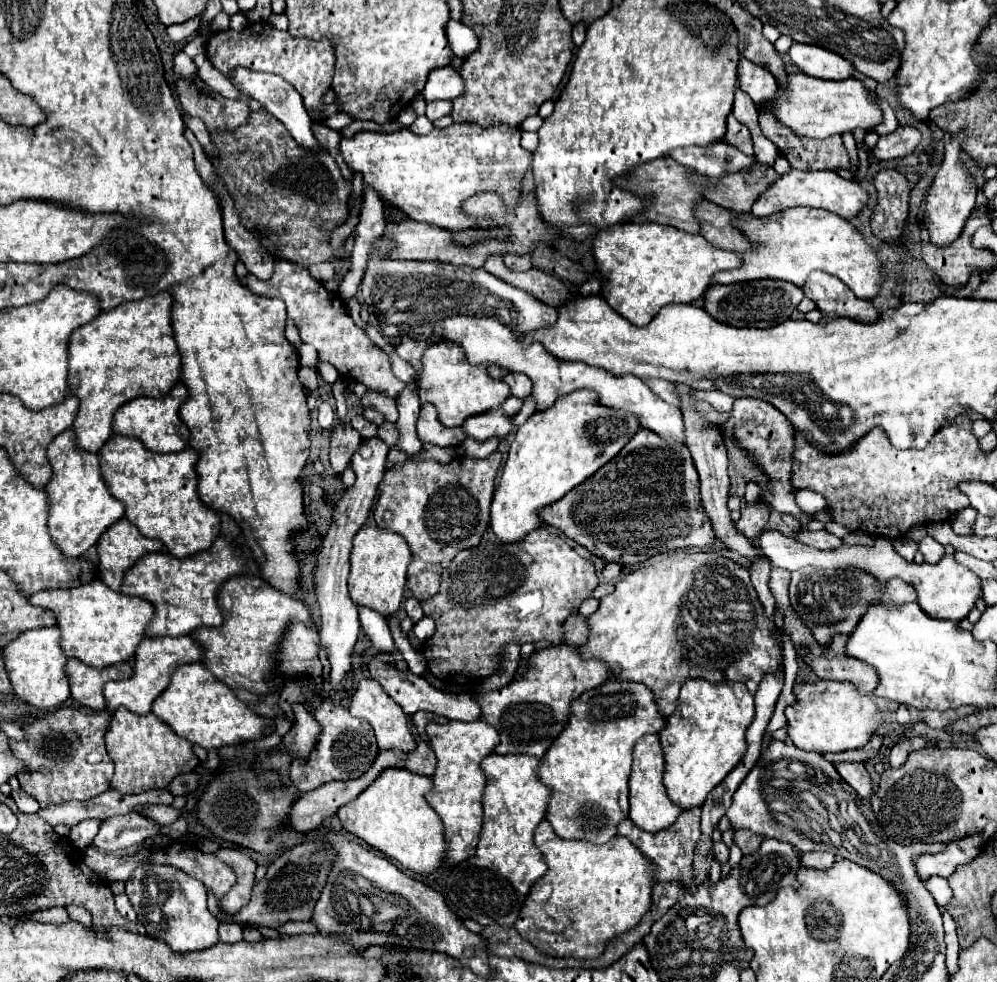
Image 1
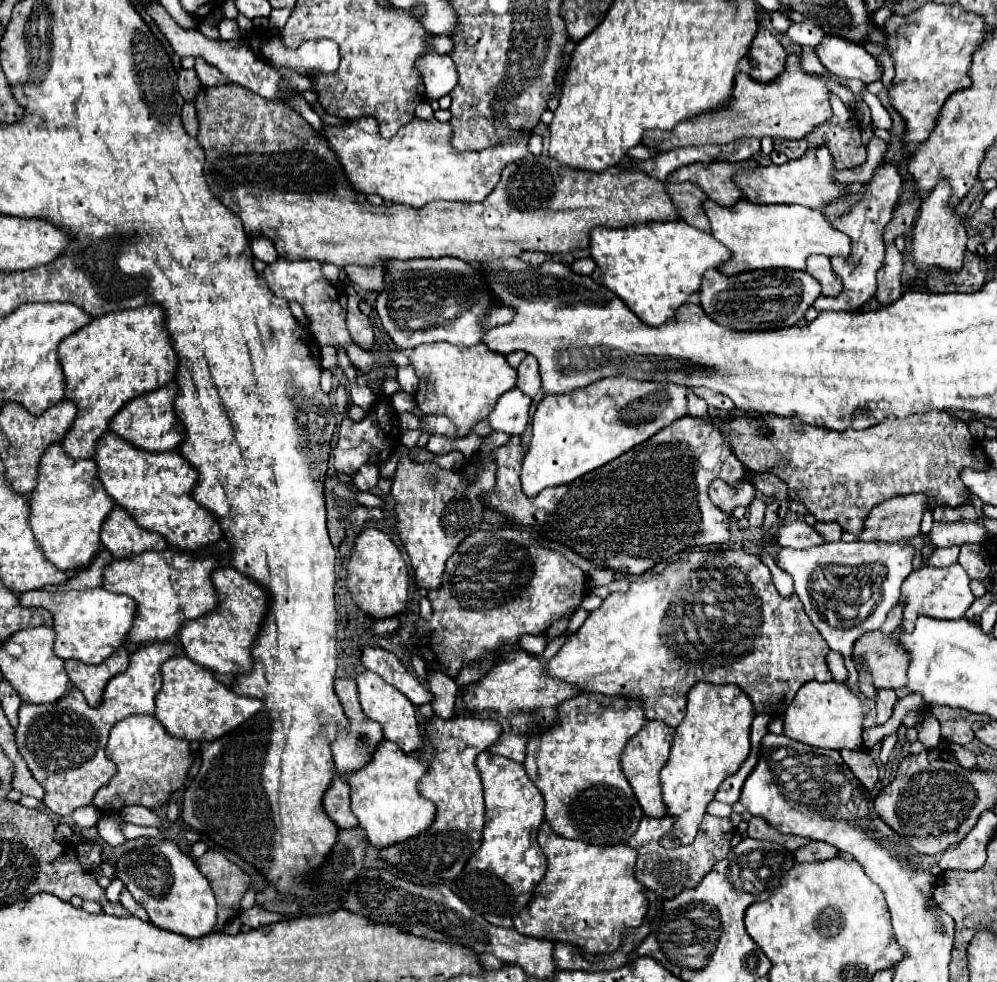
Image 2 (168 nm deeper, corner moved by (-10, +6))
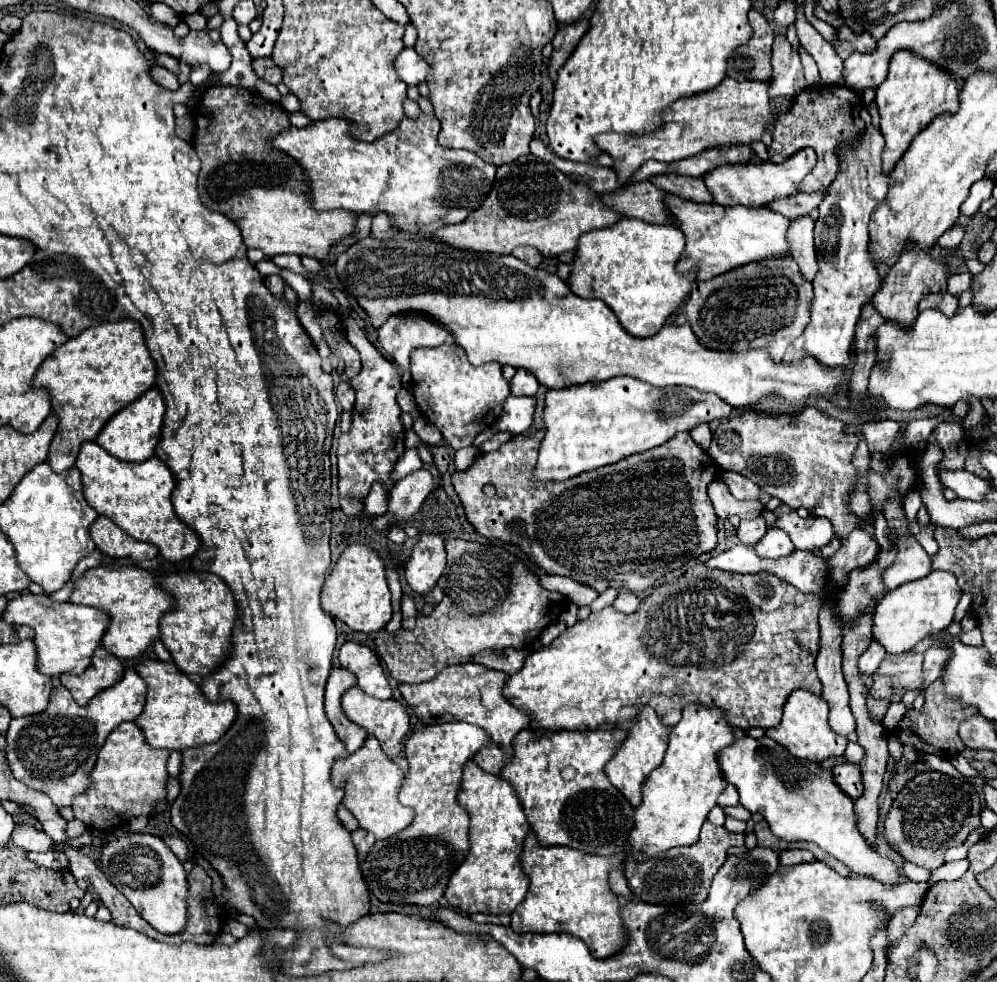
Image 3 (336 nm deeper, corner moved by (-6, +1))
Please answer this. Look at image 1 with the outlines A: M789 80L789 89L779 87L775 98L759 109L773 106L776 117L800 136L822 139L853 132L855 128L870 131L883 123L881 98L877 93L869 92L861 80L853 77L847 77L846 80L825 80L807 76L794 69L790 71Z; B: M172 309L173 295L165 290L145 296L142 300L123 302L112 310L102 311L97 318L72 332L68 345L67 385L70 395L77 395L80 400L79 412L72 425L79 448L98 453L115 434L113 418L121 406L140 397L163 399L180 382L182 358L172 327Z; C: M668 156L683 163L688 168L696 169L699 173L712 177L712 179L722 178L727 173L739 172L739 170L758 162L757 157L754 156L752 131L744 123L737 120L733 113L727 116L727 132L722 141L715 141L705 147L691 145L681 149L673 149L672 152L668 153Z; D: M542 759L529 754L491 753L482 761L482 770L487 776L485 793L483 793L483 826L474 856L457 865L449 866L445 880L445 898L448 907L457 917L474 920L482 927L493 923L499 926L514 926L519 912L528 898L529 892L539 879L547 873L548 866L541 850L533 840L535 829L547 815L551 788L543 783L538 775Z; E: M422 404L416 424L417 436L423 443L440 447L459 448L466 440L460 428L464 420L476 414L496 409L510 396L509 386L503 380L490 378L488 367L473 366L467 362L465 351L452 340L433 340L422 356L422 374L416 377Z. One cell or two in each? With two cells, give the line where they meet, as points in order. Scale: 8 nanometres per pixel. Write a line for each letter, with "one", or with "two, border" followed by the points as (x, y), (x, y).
A: one
B: one
C: two, border (722, 141), (734, 145), (746, 155), (753, 155)
D: one
E: two, border (422, 404), (431, 403), (443, 423), (459, 427)

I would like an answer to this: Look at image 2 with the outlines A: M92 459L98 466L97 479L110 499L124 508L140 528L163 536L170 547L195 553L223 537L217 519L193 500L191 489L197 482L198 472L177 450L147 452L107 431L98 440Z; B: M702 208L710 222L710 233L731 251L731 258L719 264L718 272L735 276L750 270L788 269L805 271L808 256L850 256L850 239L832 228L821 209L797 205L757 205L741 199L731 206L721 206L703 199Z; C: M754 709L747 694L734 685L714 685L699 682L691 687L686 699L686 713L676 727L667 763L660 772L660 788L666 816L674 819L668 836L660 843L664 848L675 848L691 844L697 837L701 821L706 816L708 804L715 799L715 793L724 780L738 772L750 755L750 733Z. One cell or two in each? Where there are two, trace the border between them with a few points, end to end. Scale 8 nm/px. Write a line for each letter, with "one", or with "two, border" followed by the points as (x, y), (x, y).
A: one
B: one
C: one

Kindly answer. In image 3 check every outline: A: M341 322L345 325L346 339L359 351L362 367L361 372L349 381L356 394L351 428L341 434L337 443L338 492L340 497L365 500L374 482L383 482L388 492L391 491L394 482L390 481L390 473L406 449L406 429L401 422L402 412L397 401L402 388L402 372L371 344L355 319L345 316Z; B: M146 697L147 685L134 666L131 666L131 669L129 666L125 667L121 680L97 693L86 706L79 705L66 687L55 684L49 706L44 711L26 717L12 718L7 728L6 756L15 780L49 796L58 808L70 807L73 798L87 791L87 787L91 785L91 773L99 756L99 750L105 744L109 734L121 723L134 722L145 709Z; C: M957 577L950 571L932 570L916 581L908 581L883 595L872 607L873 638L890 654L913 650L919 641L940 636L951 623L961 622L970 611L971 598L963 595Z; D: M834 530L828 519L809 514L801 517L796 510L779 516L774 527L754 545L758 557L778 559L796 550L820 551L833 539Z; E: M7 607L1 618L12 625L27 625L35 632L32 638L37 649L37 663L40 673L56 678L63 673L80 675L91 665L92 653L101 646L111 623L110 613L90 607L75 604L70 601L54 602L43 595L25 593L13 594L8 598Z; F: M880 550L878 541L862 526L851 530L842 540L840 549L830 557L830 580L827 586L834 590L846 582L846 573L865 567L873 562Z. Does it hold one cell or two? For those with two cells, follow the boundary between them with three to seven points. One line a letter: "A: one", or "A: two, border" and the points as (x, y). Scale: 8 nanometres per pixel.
A: one
B: one
C: two, border (961, 598), (956, 603), (954, 609), (952, 617), (954, 621)
D: two, border (774, 527), (779, 526), (782, 528), (796, 549)
E: one
F: one

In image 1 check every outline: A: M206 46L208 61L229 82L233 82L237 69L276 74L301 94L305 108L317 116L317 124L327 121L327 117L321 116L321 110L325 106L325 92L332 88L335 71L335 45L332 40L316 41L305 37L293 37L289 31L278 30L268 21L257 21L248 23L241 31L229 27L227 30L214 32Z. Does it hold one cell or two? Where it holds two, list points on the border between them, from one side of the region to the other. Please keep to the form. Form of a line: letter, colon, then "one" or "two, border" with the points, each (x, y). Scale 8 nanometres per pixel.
A: one

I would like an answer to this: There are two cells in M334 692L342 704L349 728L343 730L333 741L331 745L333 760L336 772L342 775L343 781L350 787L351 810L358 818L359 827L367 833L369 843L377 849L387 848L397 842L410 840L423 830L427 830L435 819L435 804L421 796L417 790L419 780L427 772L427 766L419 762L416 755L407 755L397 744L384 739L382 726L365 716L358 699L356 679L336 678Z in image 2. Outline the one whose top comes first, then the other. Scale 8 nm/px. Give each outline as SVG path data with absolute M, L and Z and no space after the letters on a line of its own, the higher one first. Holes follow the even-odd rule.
M336 678L334 682L334 692L342 704L343 711L349 723L349 728L343 730L337 739L331 745L333 760L336 772L342 775L349 772L355 772L363 768L377 748L377 745L383 741L382 726L365 716L358 699L356 679Z
M383 739L375 748L371 760L355 772L342 774L350 787L350 807L358 818L358 825L367 833L369 843L377 849L417 836L435 819L435 804L419 794L418 782L427 772L427 766L416 755L404 753L401 748Z

